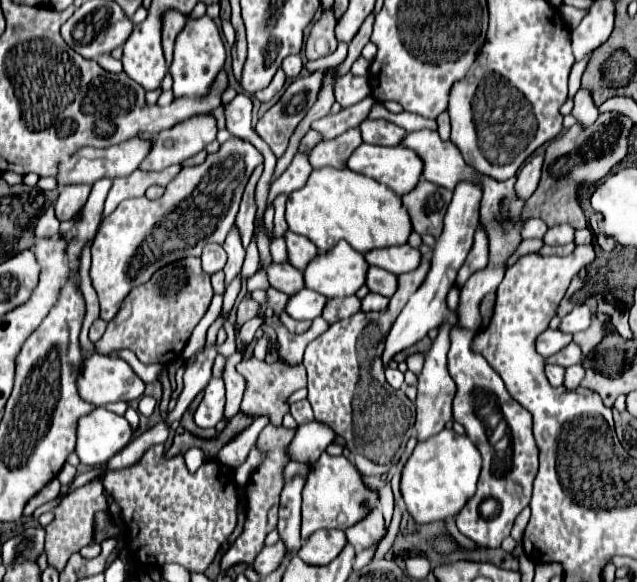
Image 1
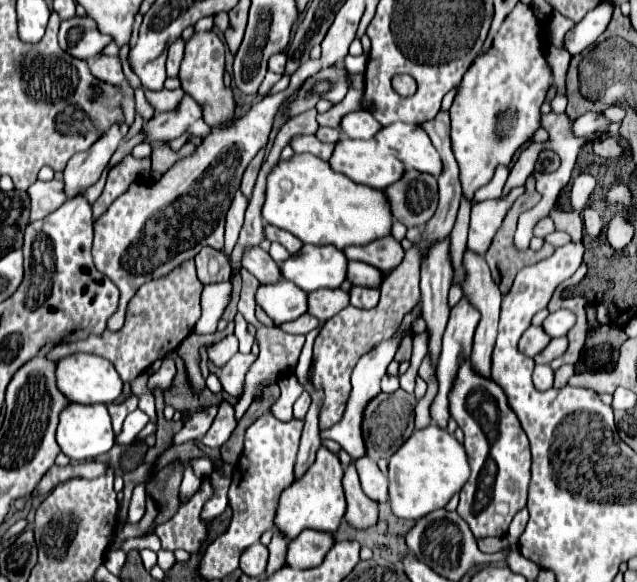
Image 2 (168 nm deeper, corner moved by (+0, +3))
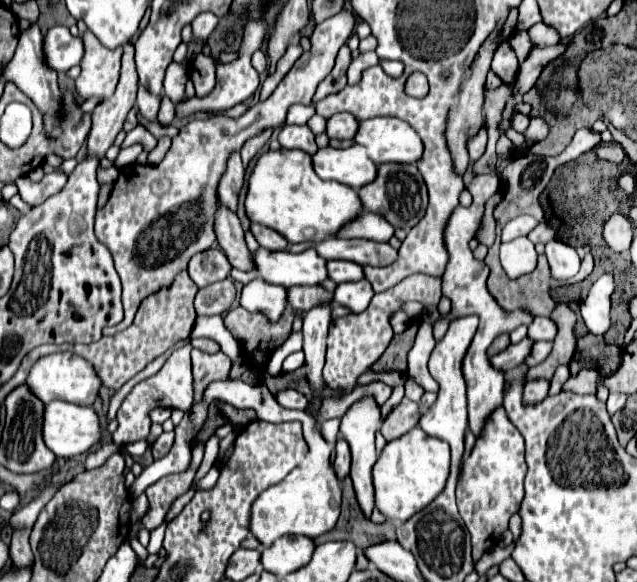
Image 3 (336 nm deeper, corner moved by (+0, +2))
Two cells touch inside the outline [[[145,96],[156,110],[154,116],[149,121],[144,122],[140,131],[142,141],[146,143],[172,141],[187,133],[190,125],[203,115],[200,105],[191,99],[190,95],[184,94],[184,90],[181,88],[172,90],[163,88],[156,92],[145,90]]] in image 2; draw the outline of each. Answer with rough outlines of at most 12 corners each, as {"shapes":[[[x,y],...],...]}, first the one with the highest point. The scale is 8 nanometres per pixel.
{"shapes":[[[145,90],[156,113],[178,109],[184,90]],[[184,94],[178,109],[155,113],[144,122],[142,141],[172,141],[202,115]]]}

